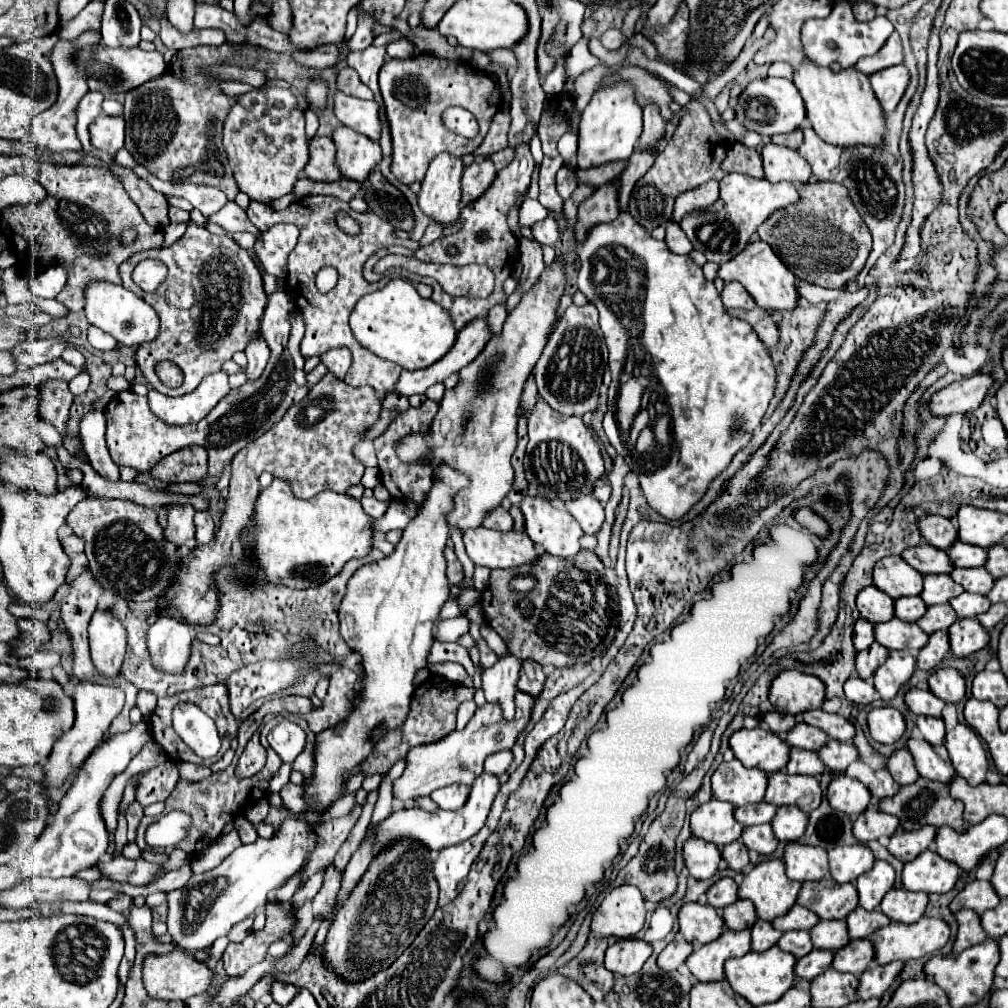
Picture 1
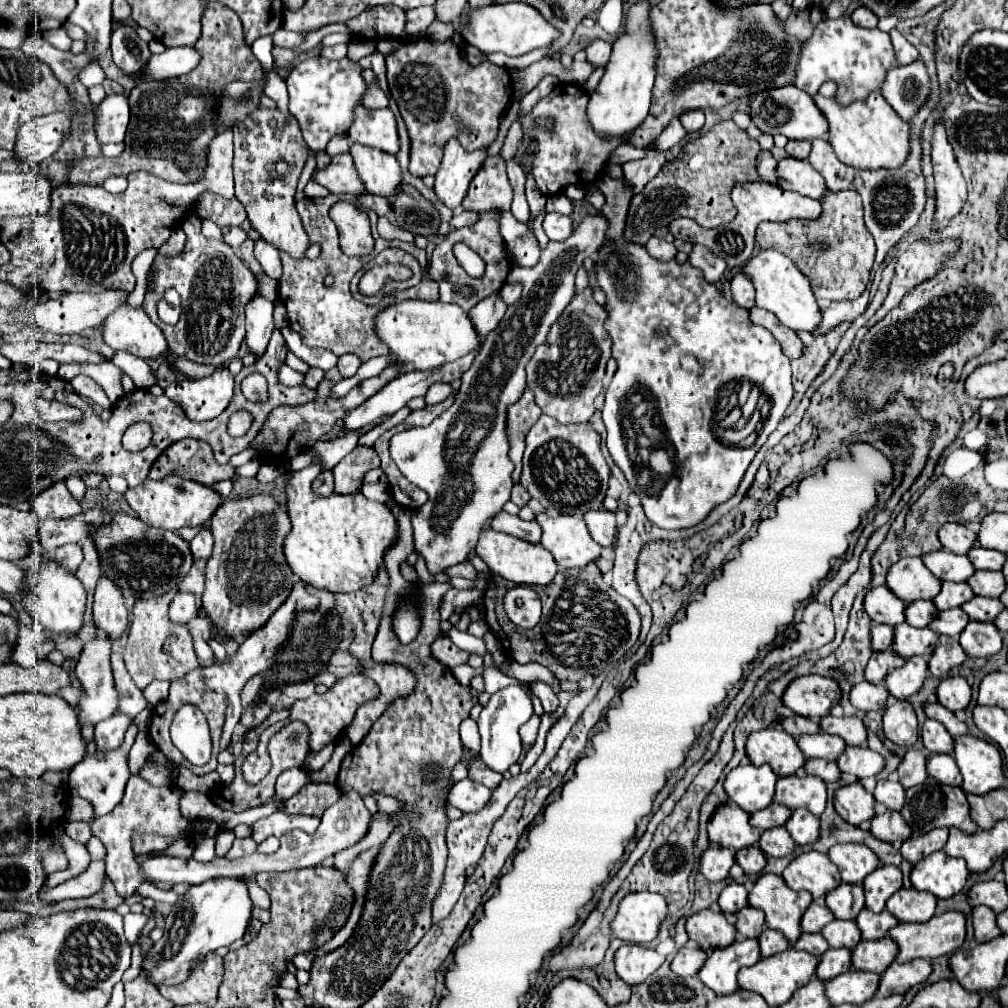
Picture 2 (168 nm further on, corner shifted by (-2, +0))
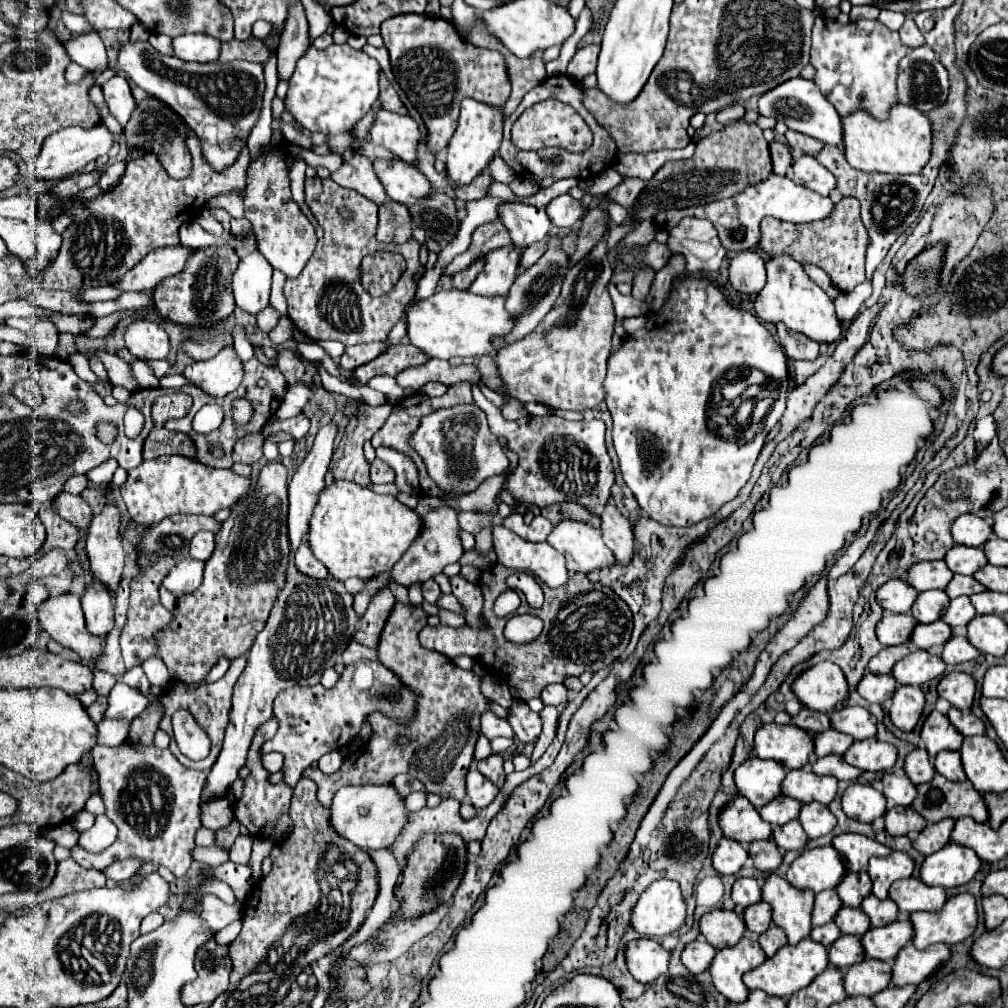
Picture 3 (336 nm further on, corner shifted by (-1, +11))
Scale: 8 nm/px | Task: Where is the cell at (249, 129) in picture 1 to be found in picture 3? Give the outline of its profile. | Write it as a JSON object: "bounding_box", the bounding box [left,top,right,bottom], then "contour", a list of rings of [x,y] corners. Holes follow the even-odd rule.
{"bounding_box":[244,147,316,279],"contour":[[[282,147],[278,151],[268,151],[266,157],[250,163],[248,169],[248,185],[244,197],[244,217],[252,223],[256,231],[258,251],[266,257],[266,261],[282,271],[286,279],[294,279],[300,275],[304,265],[314,253],[316,233],[306,217],[302,217],[298,205],[290,195],[290,181],[286,173],[286,153]]]}

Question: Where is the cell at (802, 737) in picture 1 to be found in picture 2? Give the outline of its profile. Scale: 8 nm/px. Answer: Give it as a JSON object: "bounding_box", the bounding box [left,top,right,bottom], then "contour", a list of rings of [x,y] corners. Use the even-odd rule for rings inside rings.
{"bounding_box":[797,732,847,760],"contour":[[[825,732],[801,736],[797,744],[807,758],[825,758],[825,760],[837,760],[843,748],[847,746],[839,736],[831,736]]]}

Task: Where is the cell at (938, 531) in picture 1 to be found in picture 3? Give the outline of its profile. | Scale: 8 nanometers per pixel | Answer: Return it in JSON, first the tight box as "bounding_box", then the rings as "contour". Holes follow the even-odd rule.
{"bounding_box":[952,515,994,547],"contour":[[[962,515],[952,525],[952,537],[958,545],[982,547],[992,533],[994,531],[990,529],[990,523],[976,515]]]}

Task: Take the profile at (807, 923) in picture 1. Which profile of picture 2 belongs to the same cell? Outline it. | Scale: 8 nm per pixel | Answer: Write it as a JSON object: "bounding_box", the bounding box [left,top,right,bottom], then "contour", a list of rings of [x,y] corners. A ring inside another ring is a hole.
{"bounding_box":[801,902,833,932],"contour":[[[813,902],[807,912],[803,914],[803,920],[801,920],[801,930],[803,932],[819,932],[825,924],[833,922],[833,914],[831,910],[827,910],[825,904],[821,902]]]}

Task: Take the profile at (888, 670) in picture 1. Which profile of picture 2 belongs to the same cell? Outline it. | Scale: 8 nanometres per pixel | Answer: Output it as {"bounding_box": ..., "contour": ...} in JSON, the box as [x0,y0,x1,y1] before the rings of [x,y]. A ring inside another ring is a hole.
{"bounding_box":[885,656,927,700],"contour":[[[911,656],[905,660],[903,666],[889,672],[889,676],[885,678],[885,688],[897,700],[907,700],[921,688],[925,678],[927,678],[927,660],[923,656]]]}

